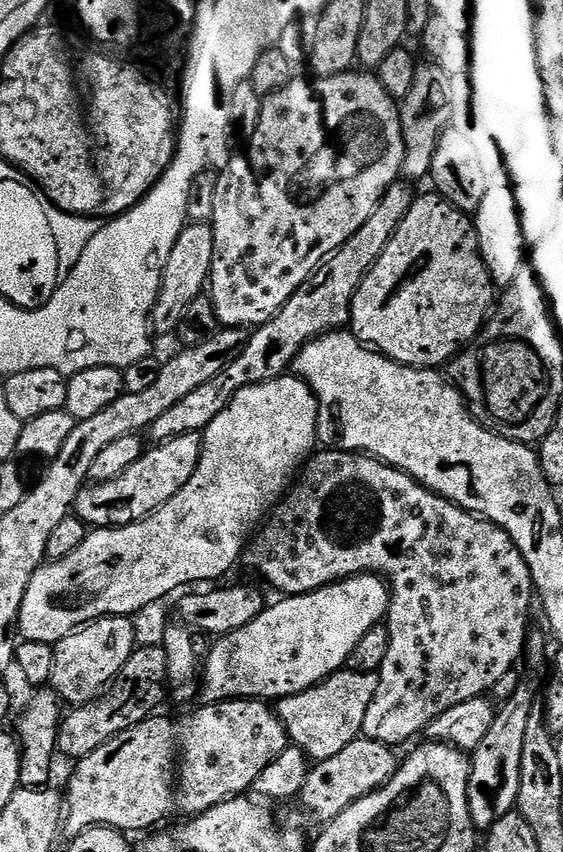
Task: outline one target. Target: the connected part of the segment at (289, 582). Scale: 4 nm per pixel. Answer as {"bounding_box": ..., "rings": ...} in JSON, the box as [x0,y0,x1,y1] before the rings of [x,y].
{"bounding_box":[246,450,534,746],"rings":[[[320,450],[303,465],[302,471],[295,477],[290,491],[272,509],[270,515],[263,521],[262,527],[251,537],[246,548],[246,560],[254,571],[268,584],[273,584],[284,596],[301,596],[307,592],[315,592],[328,584],[336,584],[340,580],[347,580],[350,576],[363,576],[375,574],[383,578],[390,593],[388,597],[388,649],[386,662],[382,662],[378,673],[380,681],[378,690],[374,694],[374,702],[370,702],[370,710],[366,710],[364,719],[363,739],[382,742],[389,746],[404,744],[416,735],[423,733],[428,724],[450,707],[468,699],[483,697],[491,693],[492,687],[502,678],[502,674],[513,671],[517,667],[516,659],[523,657],[530,635],[528,629],[528,615],[534,608],[534,589],[532,586],[532,571],[526,566],[518,546],[497,524],[492,524],[484,517],[468,512],[456,504],[451,504],[436,492],[431,492],[423,484],[416,481],[413,476],[408,476],[402,470],[374,460],[371,456],[355,452],[342,452],[339,450]]]}

